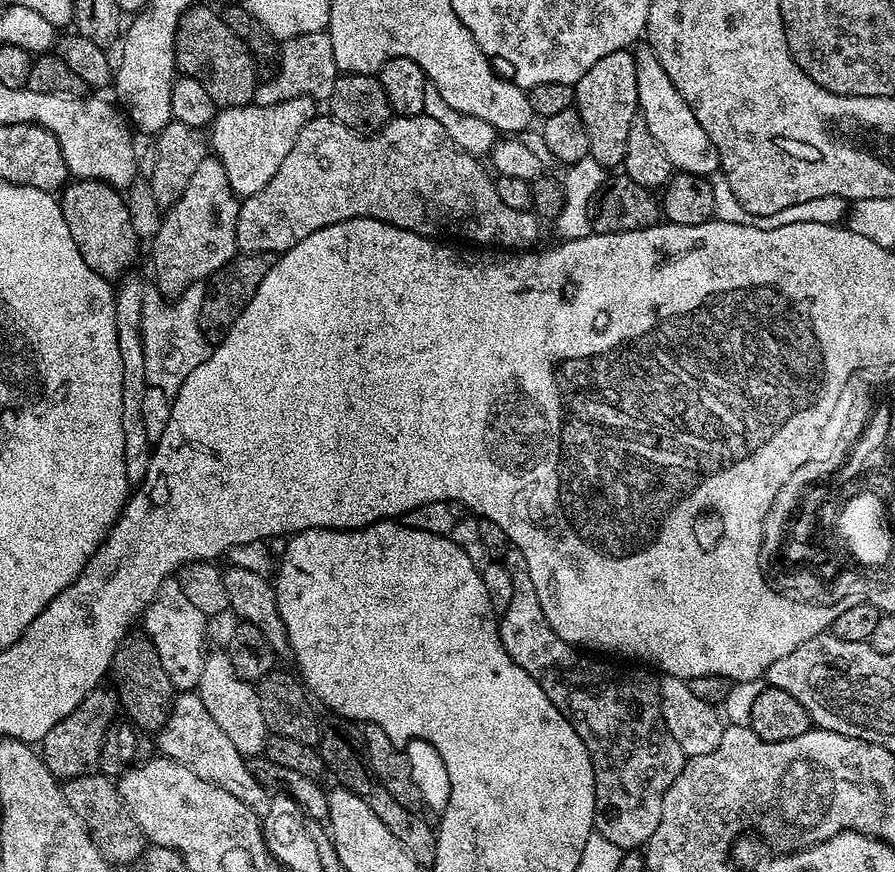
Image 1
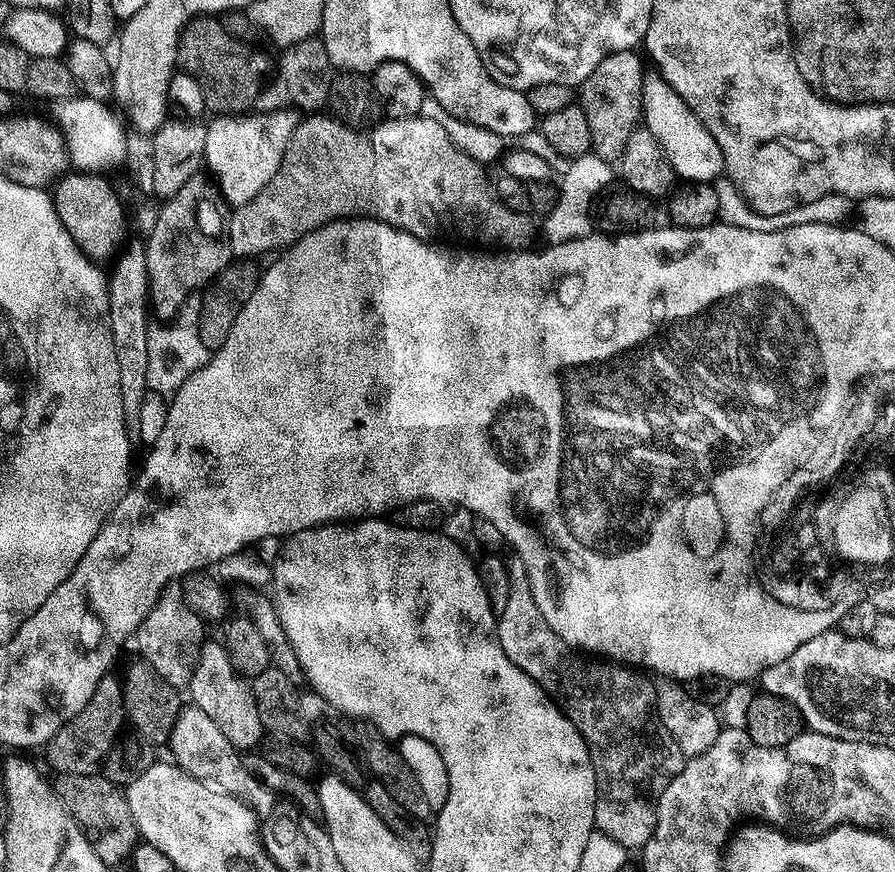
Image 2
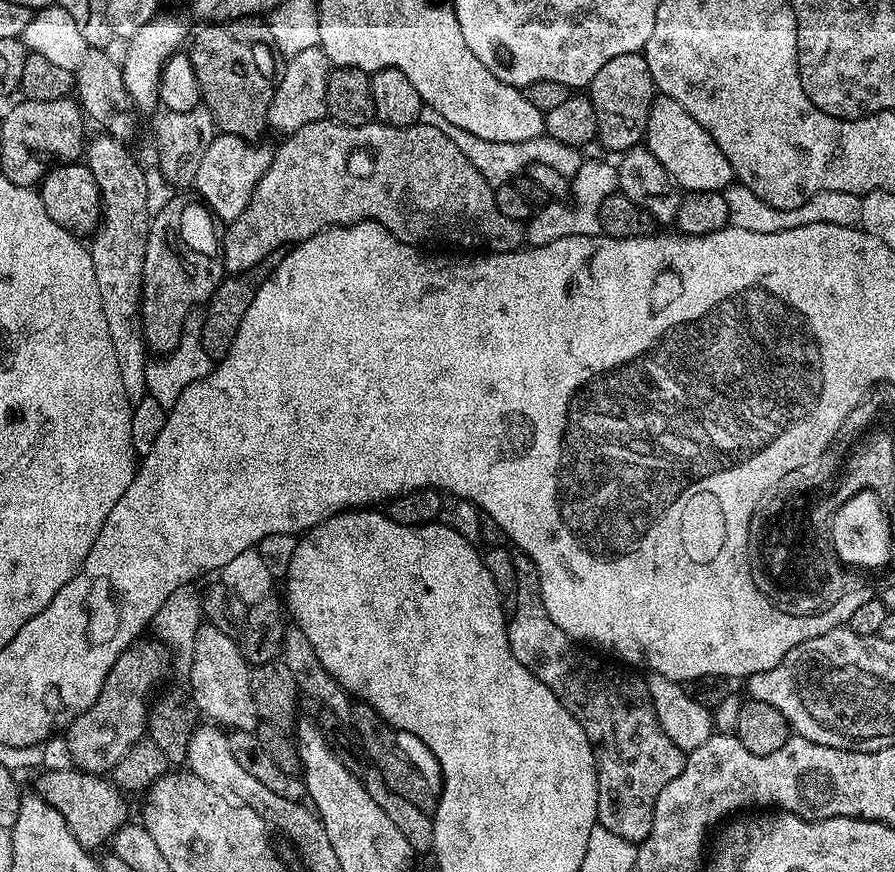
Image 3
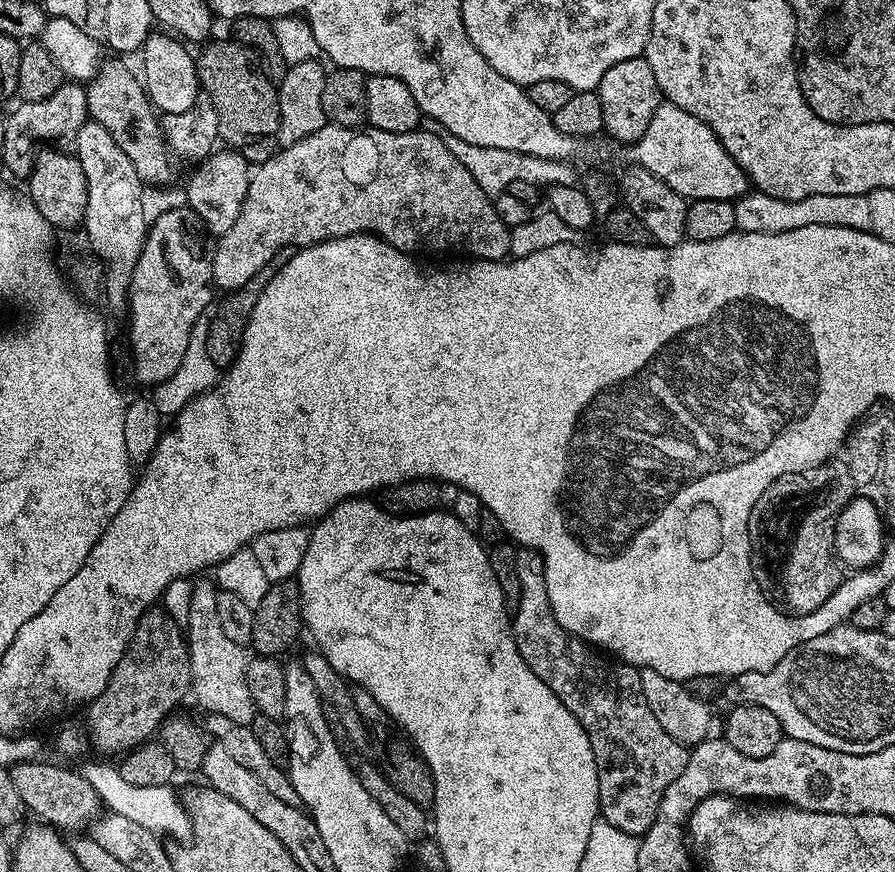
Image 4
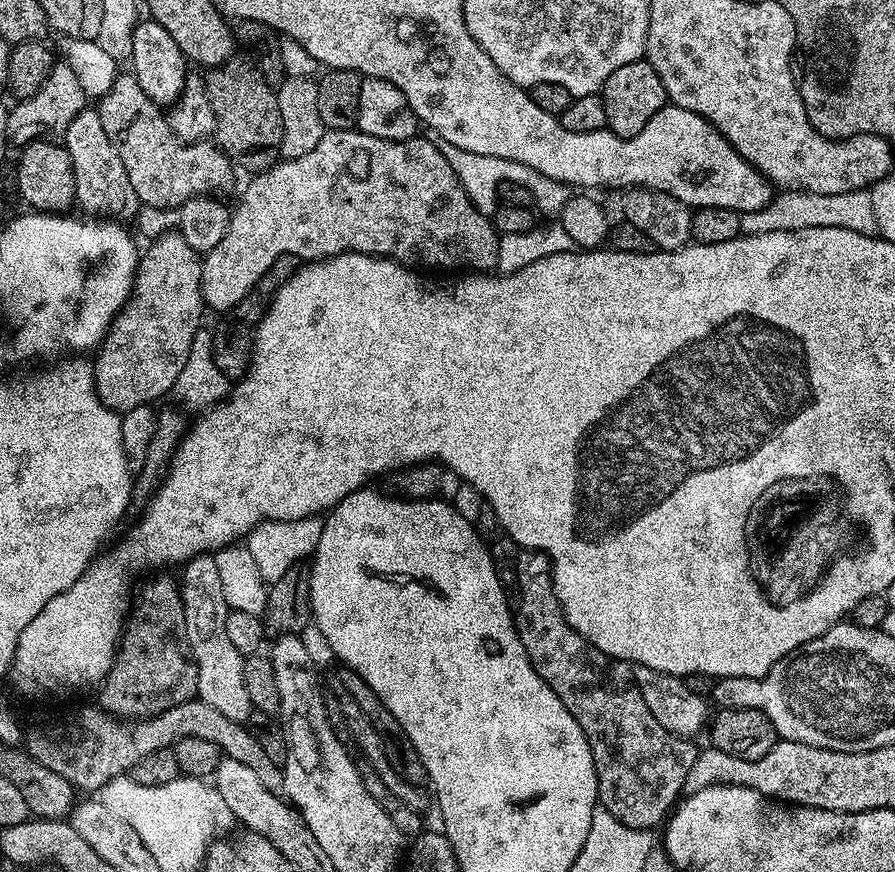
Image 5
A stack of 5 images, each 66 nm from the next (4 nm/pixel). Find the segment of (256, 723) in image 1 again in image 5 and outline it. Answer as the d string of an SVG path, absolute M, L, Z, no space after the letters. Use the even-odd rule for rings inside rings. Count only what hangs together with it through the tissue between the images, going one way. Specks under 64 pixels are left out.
M201 554L183 565L184 577L179 577L182 610L186 614L186 638L198 666L198 686L196 696L226 714L234 722L244 724L254 711L250 694L246 694L244 681L245 657L230 642L226 634L227 616L230 613L226 598L222 594L222 578L218 575L218 562L215 555Z

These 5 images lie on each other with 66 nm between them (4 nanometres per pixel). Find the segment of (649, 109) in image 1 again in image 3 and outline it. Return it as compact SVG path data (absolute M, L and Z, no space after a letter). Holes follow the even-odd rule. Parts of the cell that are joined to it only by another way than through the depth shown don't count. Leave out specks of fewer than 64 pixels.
M657 95L653 99L646 146L684 192L723 192L733 183L732 167L726 162L726 154L718 150L714 138L710 138L710 134L674 102L674 98Z

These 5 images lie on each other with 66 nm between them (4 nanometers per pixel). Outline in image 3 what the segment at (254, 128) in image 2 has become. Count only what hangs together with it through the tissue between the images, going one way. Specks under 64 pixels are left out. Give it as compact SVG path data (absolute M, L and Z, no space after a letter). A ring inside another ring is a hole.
M217 134L202 154L202 162L198 162L194 189L196 188L197 194L201 196L197 197L204 207L217 221L231 222L238 218L238 214L242 214L242 210L246 210L262 174L266 174L272 161L273 149L262 143L238 136Z

